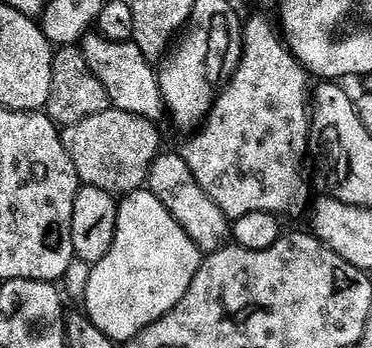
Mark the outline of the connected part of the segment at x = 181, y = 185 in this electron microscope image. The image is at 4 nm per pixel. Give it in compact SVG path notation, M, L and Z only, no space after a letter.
M160 153L151 165L146 189L150 190L153 196L157 196L161 204L165 204L165 208L171 213L173 220L177 220L185 236L189 236L189 240L193 240L193 244L197 244L197 248L202 250L204 255L223 249L229 238L229 219L225 212L221 212L221 208L217 208L217 204L213 204L213 200L209 200L205 188L197 184L189 164L185 164L182 153Z

